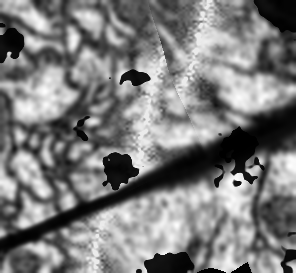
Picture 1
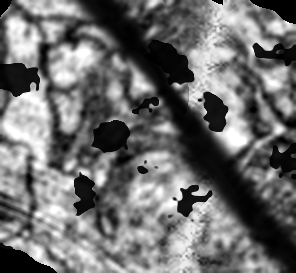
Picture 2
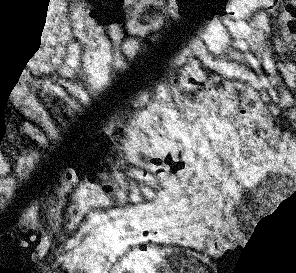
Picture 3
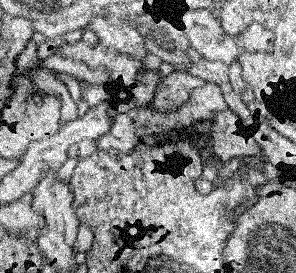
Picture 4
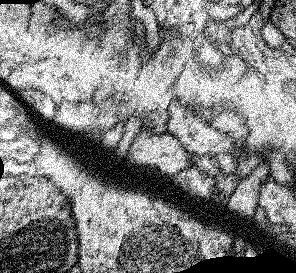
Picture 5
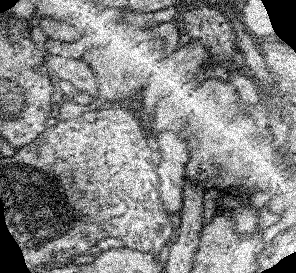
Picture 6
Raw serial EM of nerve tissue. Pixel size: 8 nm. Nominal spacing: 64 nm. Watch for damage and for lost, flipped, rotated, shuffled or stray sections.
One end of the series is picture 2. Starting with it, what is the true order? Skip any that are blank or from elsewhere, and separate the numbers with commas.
2, 1, 3, 5, 4, 6

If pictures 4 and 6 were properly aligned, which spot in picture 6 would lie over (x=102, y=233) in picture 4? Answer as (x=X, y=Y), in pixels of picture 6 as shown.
(x=102, y=229)

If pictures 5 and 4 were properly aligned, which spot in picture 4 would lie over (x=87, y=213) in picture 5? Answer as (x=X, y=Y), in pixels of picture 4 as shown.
(x=227, y=224)

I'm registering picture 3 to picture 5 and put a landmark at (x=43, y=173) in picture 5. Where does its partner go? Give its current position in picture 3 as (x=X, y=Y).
(x=113, y=257)

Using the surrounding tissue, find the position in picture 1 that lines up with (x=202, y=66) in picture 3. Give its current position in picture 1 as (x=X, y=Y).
(x=86, y=191)

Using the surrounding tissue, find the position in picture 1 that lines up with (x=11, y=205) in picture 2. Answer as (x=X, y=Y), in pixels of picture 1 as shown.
(x=276, y=216)

